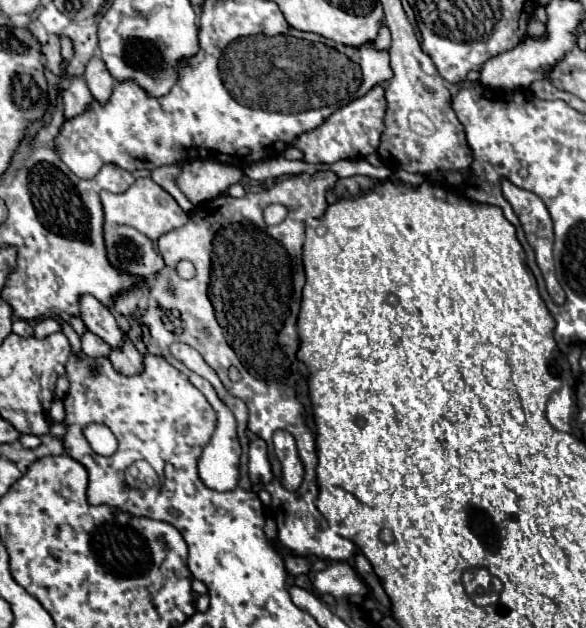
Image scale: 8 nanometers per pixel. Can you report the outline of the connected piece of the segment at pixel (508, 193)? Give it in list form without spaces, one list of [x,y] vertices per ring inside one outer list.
[[[503,180],[501,182],[503,186],[503,196],[511,202],[515,214],[519,216],[519,222],[525,230],[525,236],[527,236],[527,242],[533,246],[535,254],[537,254],[537,264],[543,272],[543,278],[547,282],[547,290],[549,290],[549,296],[553,298],[555,304],[563,304],[565,302],[565,292],[561,288],[561,284],[557,282],[555,278],[555,268],[553,268],[553,222],[551,222],[551,216],[549,216],[549,210],[545,208],[543,200],[539,196],[535,196],[533,192],[529,190],[523,190],[523,188],[517,188],[515,184],[509,184],[509,180]]]

